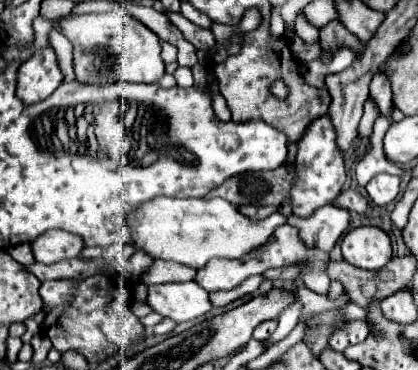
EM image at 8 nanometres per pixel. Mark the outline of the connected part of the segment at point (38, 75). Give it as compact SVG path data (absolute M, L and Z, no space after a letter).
M45 48L37 54L33 54L33 58L29 58L27 62L23 62L17 70L17 98L23 100L23 104L31 106L31 104L37 104L37 102L43 102L45 98L49 98L57 86L61 84L61 70L57 66L57 58L55 58L55 52L53 48Z

